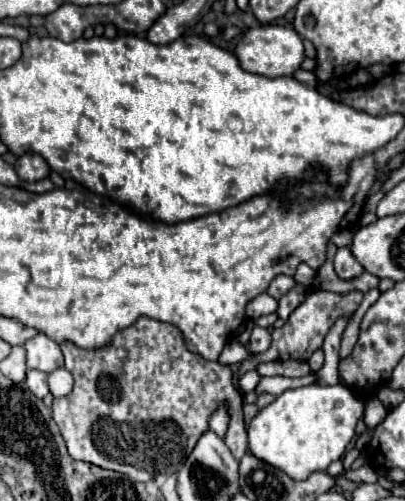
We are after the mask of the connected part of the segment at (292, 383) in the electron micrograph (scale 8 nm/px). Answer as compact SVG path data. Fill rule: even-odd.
M309 373L307 377L299 377L299 379L289 379L289 377L263 377L261 383L257 385L255 393L273 393L273 395L281 395L287 389L295 389L295 387L303 387L303 385L311 385L317 381L315 373Z

